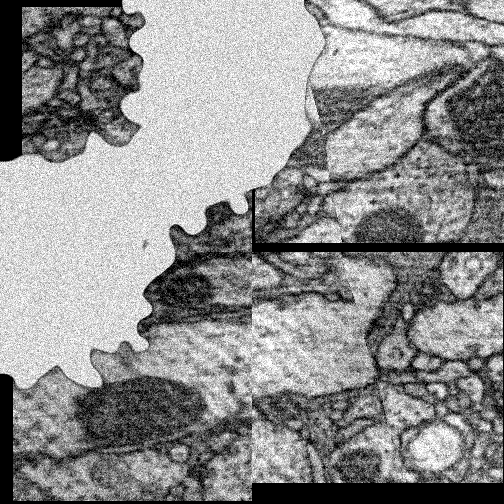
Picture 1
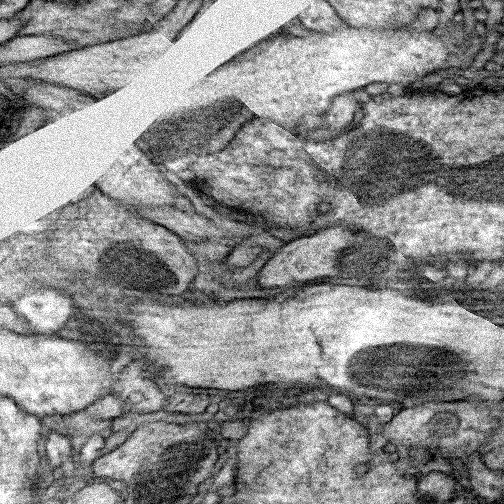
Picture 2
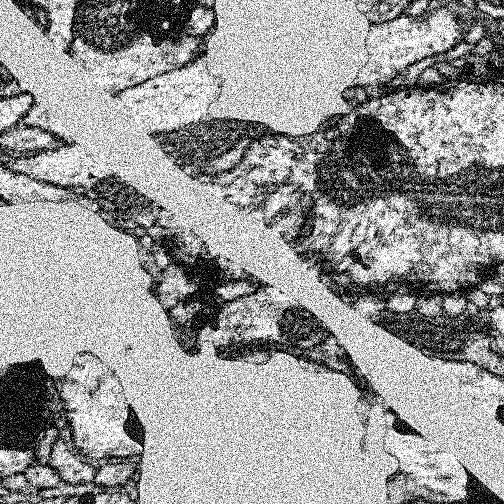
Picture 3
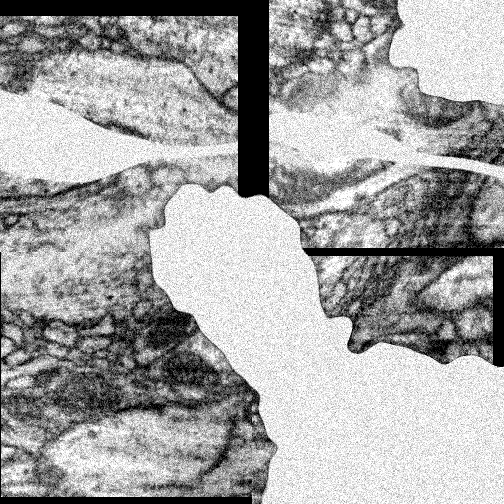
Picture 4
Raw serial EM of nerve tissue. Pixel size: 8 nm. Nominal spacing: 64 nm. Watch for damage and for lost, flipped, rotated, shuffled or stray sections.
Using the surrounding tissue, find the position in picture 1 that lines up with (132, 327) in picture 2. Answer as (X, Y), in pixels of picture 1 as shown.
(400, 283)

